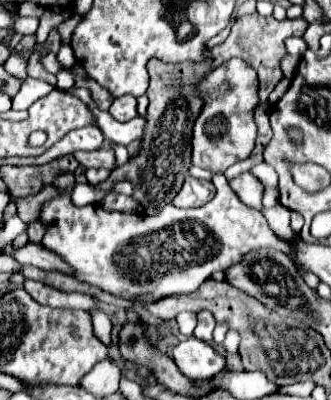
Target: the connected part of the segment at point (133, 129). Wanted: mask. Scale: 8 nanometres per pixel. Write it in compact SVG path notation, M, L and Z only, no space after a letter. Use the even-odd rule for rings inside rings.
M85 88L82 92L73 92L73 94L87 104L91 112L97 116L97 126L101 128L101 132L105 136L105 142L103 142L105 148L111 148L113 144L129 146L131 142L141 140L143 130L145 130L145 120L141 116L135 116L129 122L117 122L113 116L109 116L107 112L97 108L89 89Z

